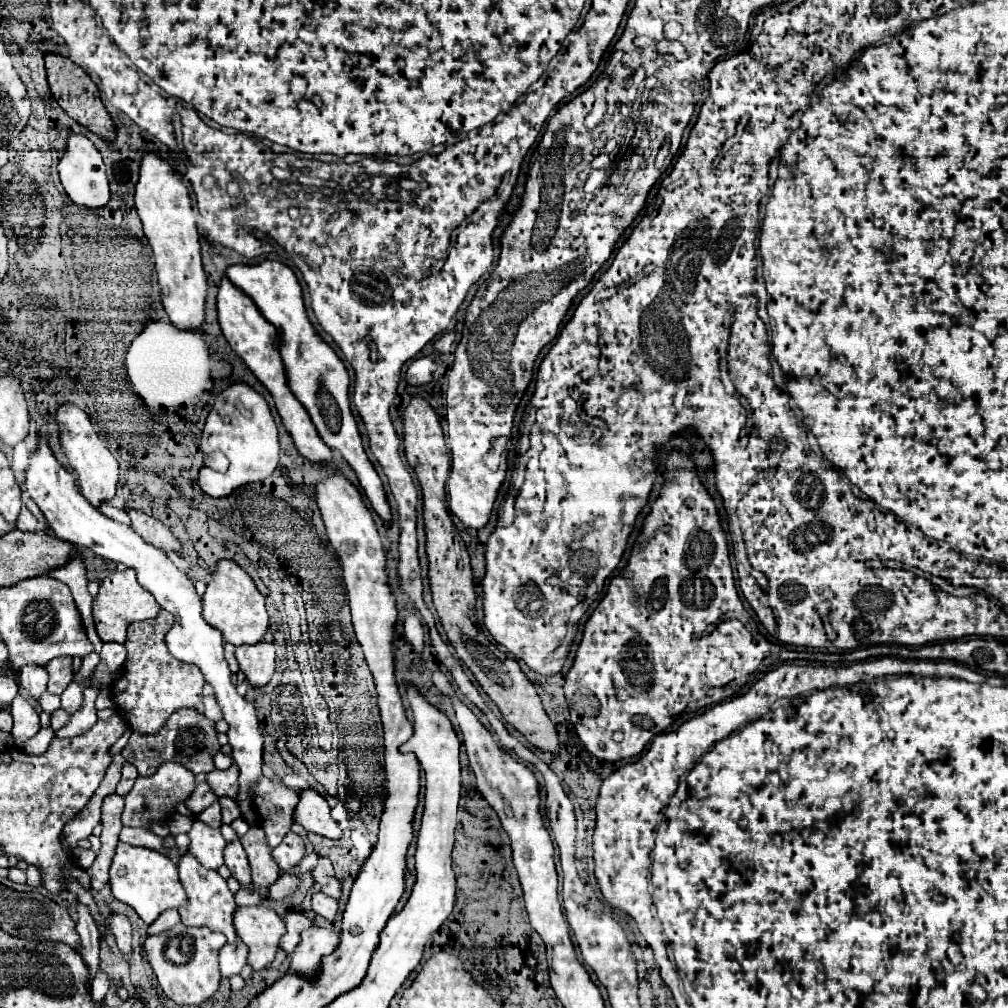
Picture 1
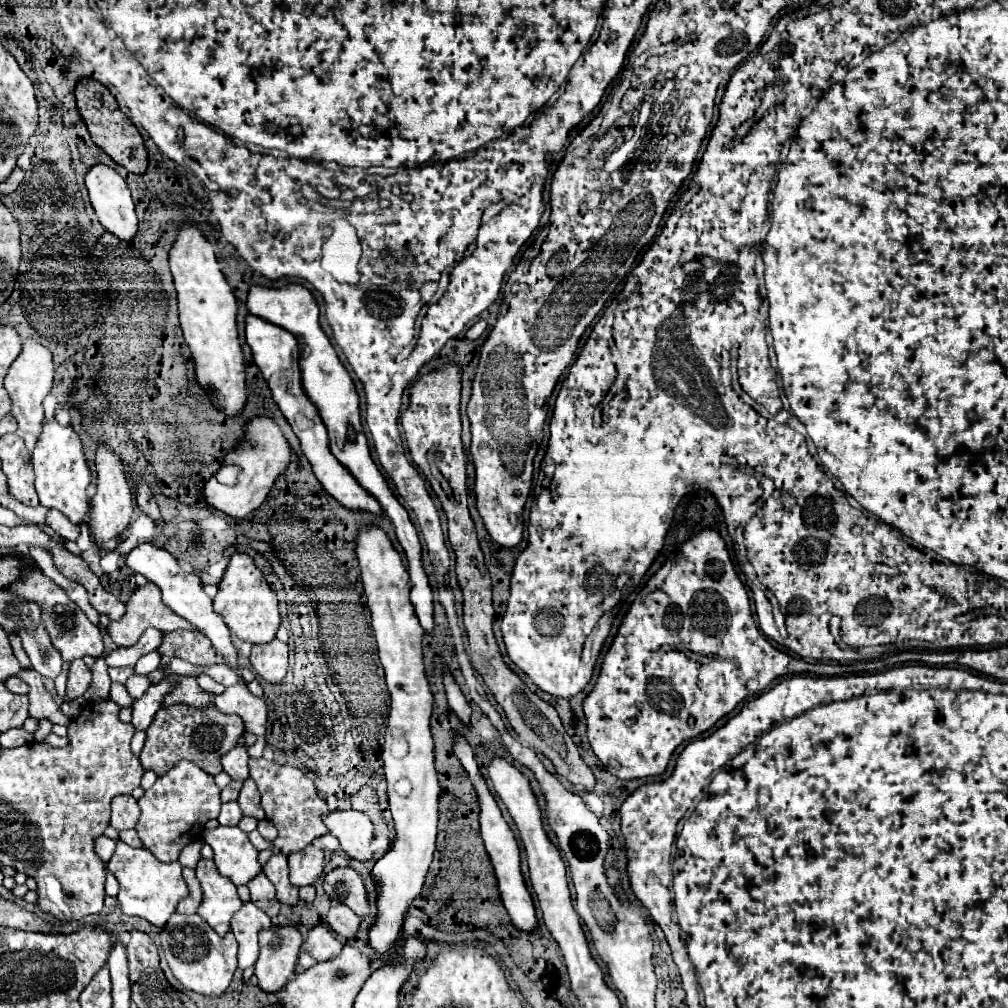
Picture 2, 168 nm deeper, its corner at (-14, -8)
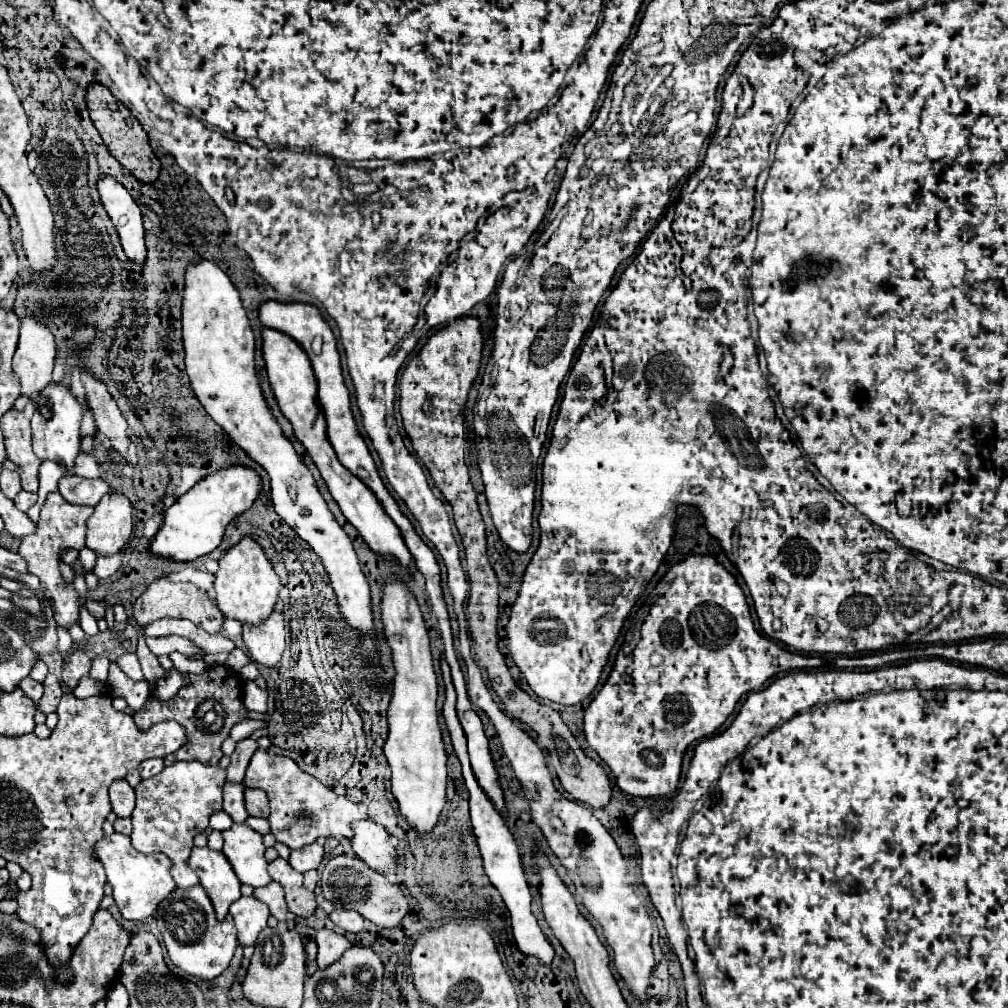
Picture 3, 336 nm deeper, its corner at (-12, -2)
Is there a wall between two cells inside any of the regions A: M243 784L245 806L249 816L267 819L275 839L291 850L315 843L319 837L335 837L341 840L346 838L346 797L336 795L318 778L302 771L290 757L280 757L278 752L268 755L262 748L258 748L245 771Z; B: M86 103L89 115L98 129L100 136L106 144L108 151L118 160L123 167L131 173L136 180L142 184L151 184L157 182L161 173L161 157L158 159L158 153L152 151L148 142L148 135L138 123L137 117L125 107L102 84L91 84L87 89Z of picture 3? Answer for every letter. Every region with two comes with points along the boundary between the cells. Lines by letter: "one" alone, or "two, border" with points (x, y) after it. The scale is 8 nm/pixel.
A: two, border (245, 788), (260, 788), (265, 793), (268, 800), (268, 818)
B: one

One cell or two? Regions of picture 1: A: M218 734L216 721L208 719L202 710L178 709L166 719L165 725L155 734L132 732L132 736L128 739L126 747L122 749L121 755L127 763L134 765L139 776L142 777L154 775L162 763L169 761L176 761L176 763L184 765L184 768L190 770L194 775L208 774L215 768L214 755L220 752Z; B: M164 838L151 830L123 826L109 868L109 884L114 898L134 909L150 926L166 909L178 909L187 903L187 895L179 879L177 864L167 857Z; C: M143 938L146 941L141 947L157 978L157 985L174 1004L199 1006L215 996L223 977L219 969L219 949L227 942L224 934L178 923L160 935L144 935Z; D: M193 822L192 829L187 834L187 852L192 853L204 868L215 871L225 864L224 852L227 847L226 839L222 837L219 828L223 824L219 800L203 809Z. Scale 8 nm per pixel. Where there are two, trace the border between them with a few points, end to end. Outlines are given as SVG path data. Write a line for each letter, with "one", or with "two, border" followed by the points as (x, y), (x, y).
A: one
B: two, border (119, 842), (123, 841), (134, 845), (146, 846), (166, 855)
C: one
D: two, border (196, 818), (199, 818), (211, 827), (218, 828)

